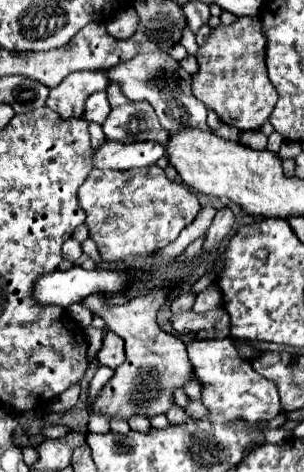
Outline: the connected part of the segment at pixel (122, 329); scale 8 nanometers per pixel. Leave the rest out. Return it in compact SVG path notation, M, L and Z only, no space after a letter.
M165 288L151 290L147 296L133 298L121 306L107 306L105 296L89 296L83 300L83 304L97 316L105 320L109 330L119 334L125 340L125 354L127 360L115 370L115 376L109 380L109 384L101 390L95 412L99 414L119 414L125 420L131 414L165 414L173 402L173 390L183 388L183 384L189 378L195 378L191 362L185 352L185 344L171 334L165 334L157 322L155 322L155 310L163 306L167 298Z

